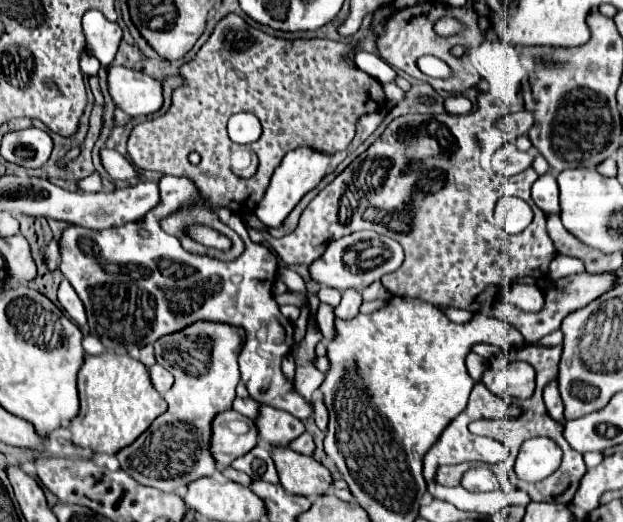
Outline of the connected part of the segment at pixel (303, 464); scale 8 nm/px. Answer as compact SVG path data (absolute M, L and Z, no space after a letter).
M278 447L272 451L280 483L288 493L302 497L326 495L332 487L330 471L312 457L298 455L290 447Z

